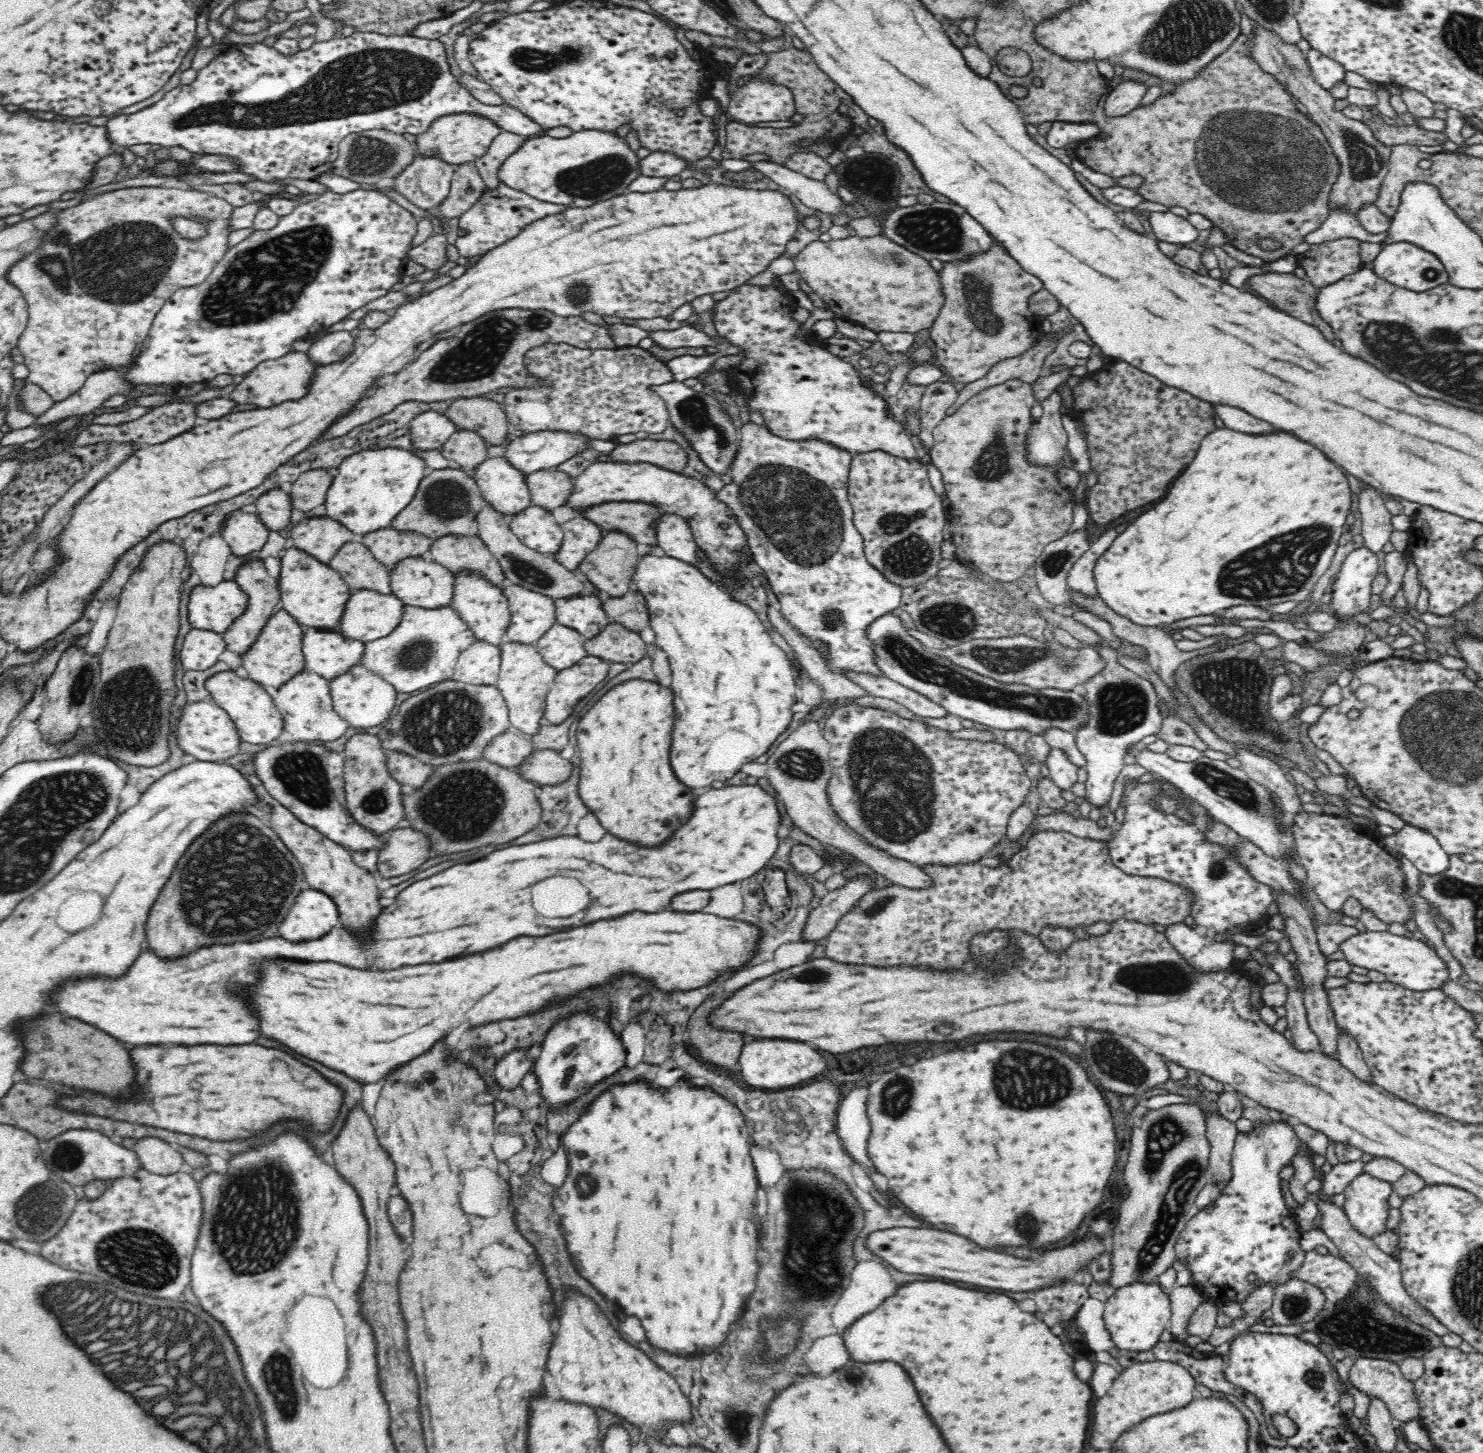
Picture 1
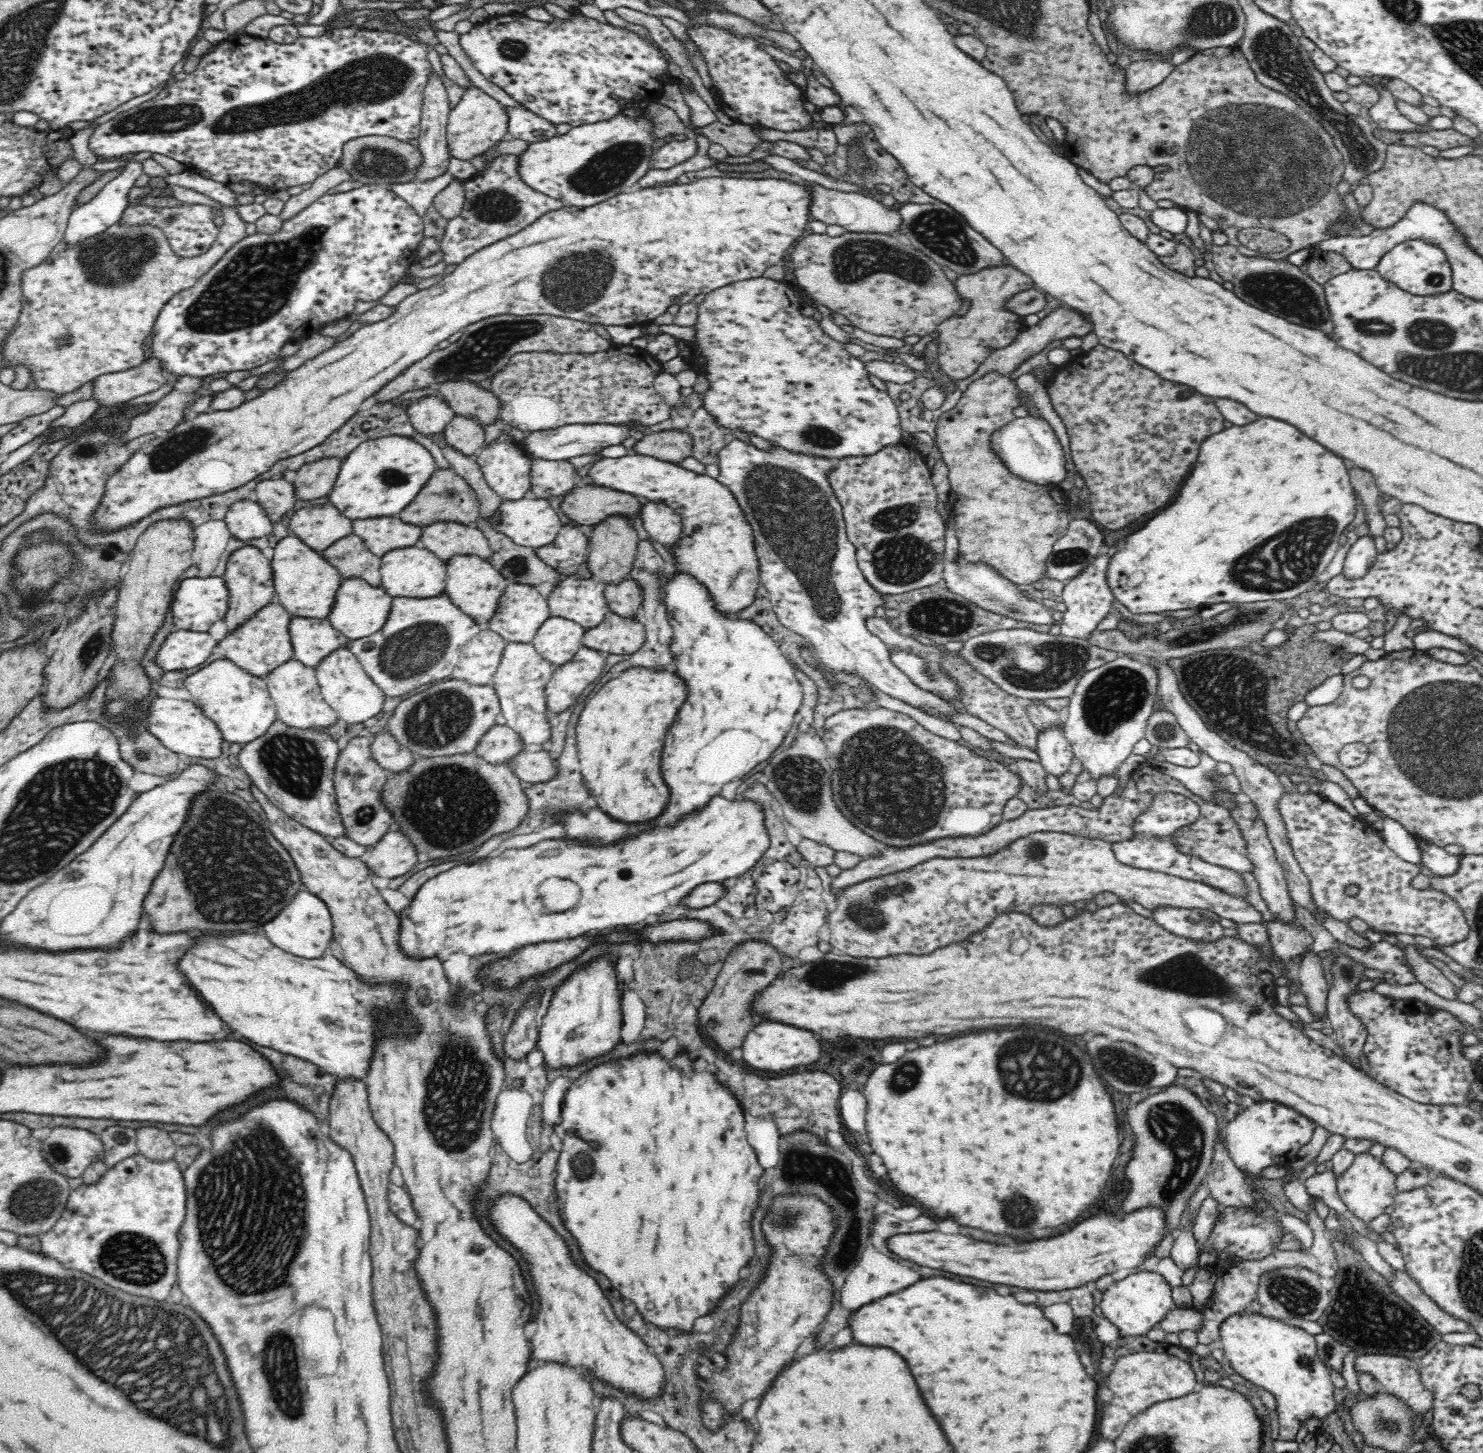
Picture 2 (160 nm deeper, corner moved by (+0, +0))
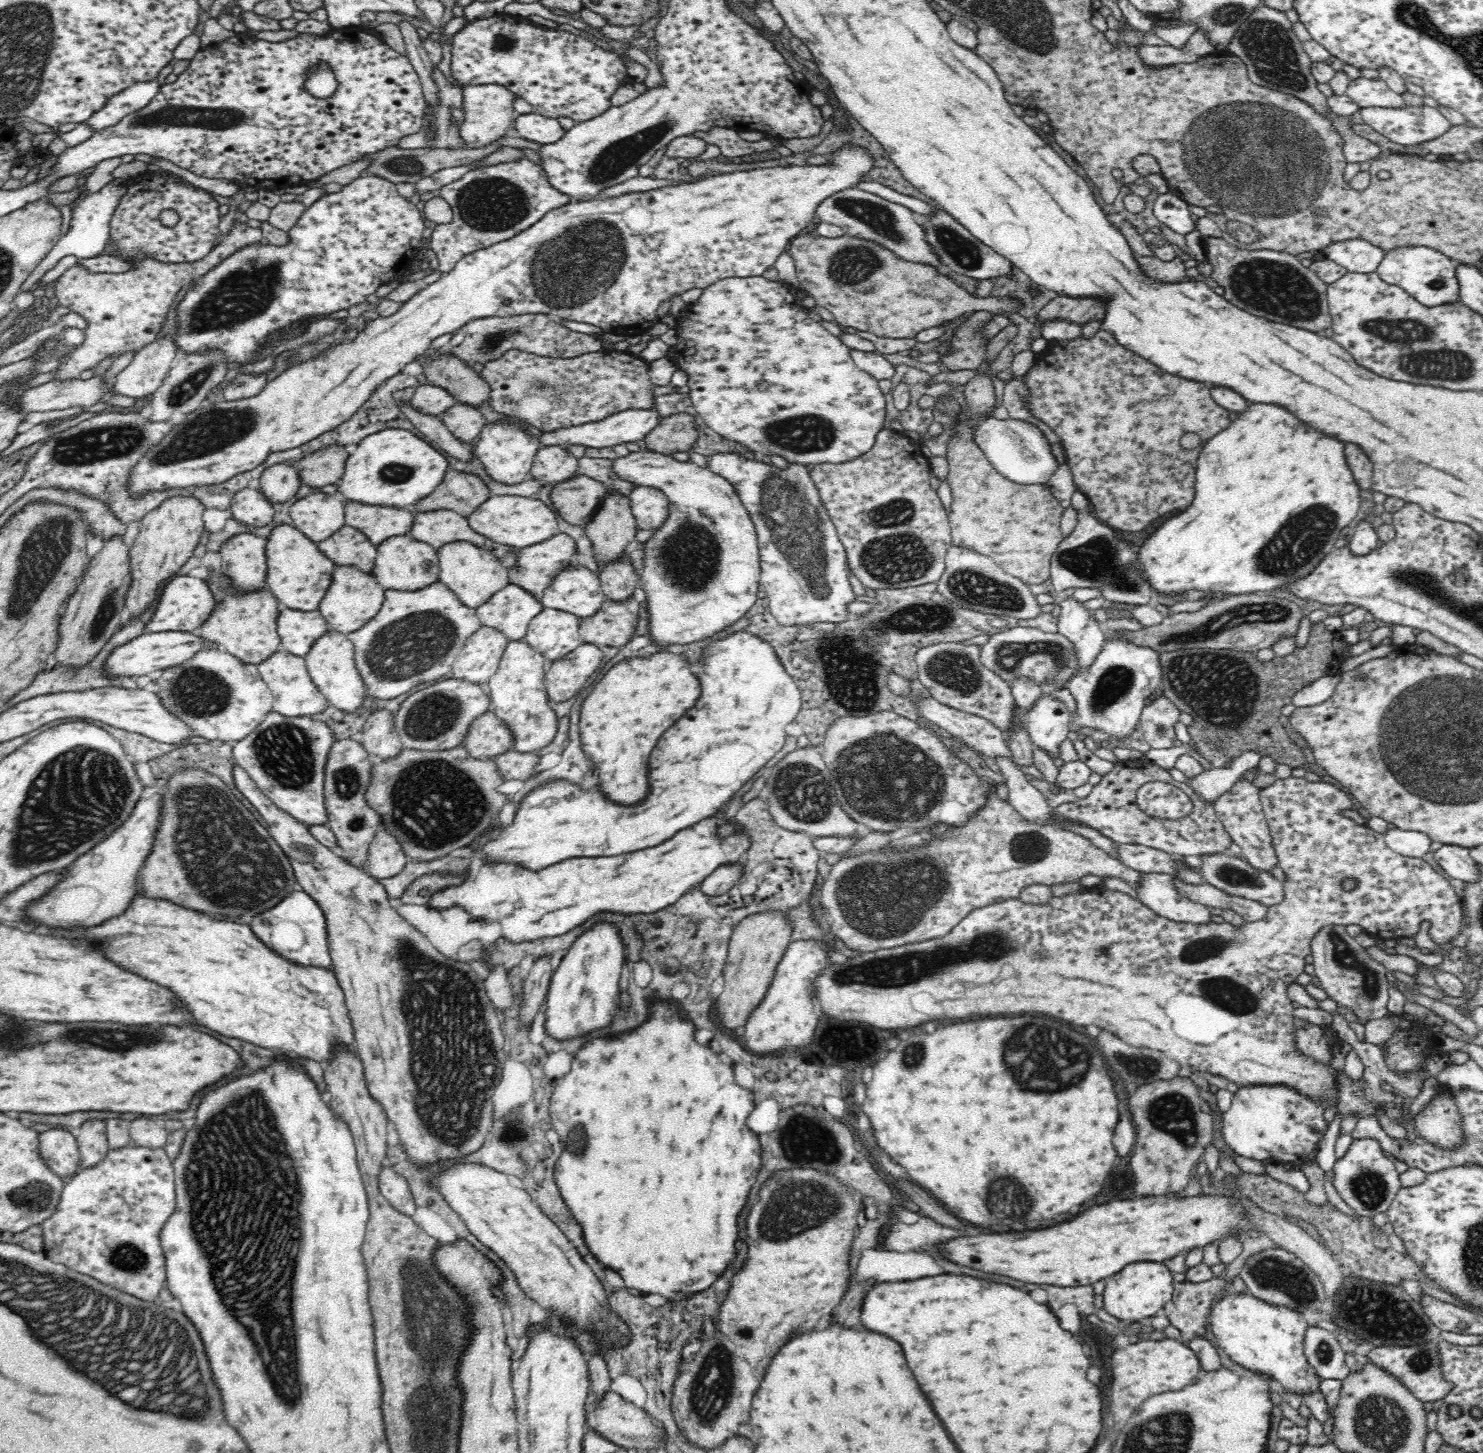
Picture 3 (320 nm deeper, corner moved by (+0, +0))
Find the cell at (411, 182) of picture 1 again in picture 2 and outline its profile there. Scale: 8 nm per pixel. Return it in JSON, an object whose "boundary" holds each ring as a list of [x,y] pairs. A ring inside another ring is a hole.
{"boundary":[[[430,70],[428,74],[428,82],[424,86],[424,98],[421,110],[420,134],[418,147],[423,156],[422,164],[417,170],[415,180],[428,180],[428,178],[436,178],[438,174],[444,174],[448,170],[448,160],[450,160],[449,146],[447,141],[447,122],[449,121],[450,100],[448,92],[442,81],[442,75],[436,71]]]}

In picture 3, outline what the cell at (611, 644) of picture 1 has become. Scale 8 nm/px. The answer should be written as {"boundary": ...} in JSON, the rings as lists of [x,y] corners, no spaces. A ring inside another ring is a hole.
{"boundary":[[[634,594],[624,600],[607,599],[600,610],[580,620],[581,640],[593,645],[624,646],[632,636],[641,607]]]}

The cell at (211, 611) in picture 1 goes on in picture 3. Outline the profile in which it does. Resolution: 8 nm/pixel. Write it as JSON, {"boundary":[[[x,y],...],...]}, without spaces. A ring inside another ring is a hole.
{"boundary":[[[178,575],[164,586],[162,586],[159,600],[156,608],[144,625],[144,633],[160,633],[164,631],[184,631],[191,632],[194,628],[200,627],[200,624],[206,622],[208,614],[212,612],[214,606],[214,597],[206,585],[204,579],[190,577],[188,575]]]}

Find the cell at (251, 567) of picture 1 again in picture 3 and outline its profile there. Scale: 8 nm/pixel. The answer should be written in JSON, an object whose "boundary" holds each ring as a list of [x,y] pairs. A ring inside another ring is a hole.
{"boundary":[[[251,532],[232,536],[220,545],[221,572],[231,578],[231,583],[238,590],[258,590],[267,588],[266,578],[266,538]]]}

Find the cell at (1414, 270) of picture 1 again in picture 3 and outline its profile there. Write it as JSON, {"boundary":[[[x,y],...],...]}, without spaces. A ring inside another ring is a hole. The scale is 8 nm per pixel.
{"boundary":[[[1426,246],[1400,248],[1385,252],[1377,269],[1378,277],[1387,284],[1403,288],[1420,305],[1428,309],[1436,306],[1456,306],[1461,303],[1456,270],[1461,263]]]}

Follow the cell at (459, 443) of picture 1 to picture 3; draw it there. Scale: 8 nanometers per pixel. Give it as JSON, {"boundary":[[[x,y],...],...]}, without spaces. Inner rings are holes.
{"boundary":[[[457,402],[444,412],[440,412],[438,417],[456,438],[468,443],[478,438],[482,426],[486,424],[480,410],[466,403]]]}

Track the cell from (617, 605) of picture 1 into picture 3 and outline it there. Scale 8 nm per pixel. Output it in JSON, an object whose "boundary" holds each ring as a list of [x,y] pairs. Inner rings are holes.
{"boundary":[[[624,550],[622,558],[598,565],[598,576],[601,589],[610,600],[624,600],[628,594],[633,594],[637,588],[639,574],[629,557],[629,551]]]}

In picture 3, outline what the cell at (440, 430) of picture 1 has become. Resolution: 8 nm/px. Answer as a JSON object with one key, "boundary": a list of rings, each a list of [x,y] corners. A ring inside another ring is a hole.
{"boundary":[[[425,383],[416,387],[410,401],[416,410],[436,415],[457,403],[457,400],[445,388]]]}

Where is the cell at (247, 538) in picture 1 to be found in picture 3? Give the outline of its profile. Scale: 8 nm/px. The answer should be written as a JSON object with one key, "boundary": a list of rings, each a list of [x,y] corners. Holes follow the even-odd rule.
{"boundary":[[[244,486],[242,490],[236,492],[228,510],[236,521],[255,527],[270,524],[275,514],[272,502],[266,498],[260,486],[255,488]]]}

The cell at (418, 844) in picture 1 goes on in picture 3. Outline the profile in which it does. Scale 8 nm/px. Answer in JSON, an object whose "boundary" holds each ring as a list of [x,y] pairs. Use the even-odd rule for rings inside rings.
{"boundary":[[[380,829],[370,843],[366,858],[368,865],[366,872],[369,875],[378,880],[392,878],[402,872],[402,868],[406,866],[407,855],[394,835]]]}

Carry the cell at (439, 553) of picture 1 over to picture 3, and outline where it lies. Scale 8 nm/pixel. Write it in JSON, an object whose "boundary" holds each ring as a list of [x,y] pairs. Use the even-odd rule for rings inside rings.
{"boundary":[[[430,510],[430,511],[413,511],[413,521],[409,534],[412,538],[427,542],[435,549],[448,544],[448,542],[456,542],[465,540],[476,546],[482,546],[486,542],[486,537],[474,532],[468,524],[467,518],[452,510]]]}

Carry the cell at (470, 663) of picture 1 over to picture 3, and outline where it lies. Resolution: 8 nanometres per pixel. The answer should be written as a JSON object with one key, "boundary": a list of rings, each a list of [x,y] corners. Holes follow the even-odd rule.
{"boundary":[[[481,625],[460,649],[450,676],[485,686],[498,670],[509,640],[499,630]]]}

